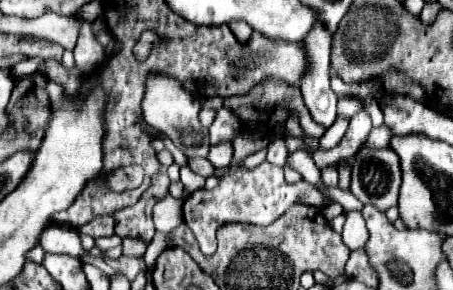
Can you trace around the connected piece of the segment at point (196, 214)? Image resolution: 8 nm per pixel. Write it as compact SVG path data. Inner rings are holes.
M242 131L242 133L238 133L232 141L234 159L232 159L228 171L220 177L220 183L210 191L198 189L184 201L184 223L192 229L196 241L200 245L200 251L204 255L214 255L214 251L216 251L216 229L222 223L240 221L240 223L266 227L266 225L274 223L288 207L295 204L322 209L322 193L306 181L298 181L298 183L292 183L292 185L286 183L282 167L262 163L254 169L246 169L242 165L242 159L246 159L254 151L260 151L262 147L266 147L268 141L270 139L262 131Z

